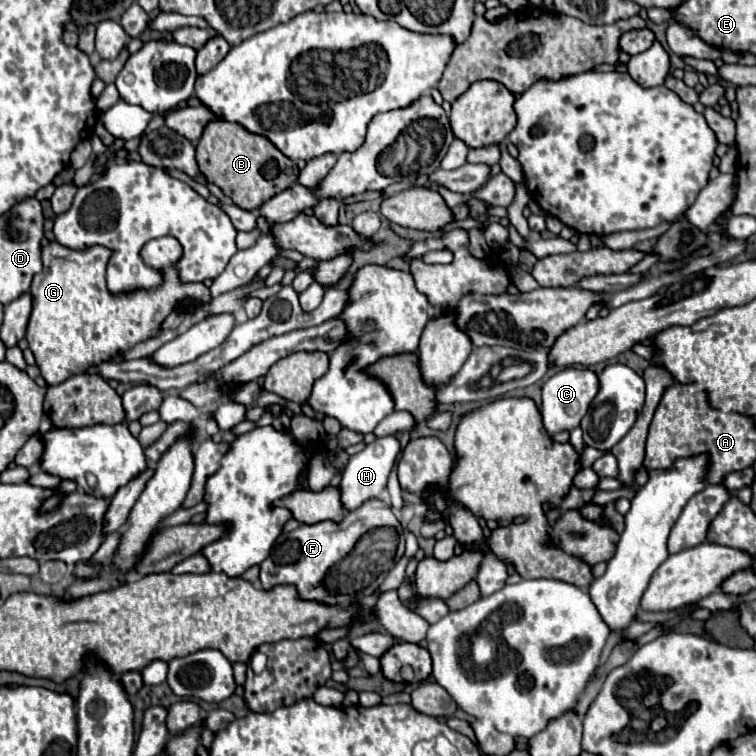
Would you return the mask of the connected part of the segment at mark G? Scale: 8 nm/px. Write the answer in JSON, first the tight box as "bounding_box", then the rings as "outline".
{"bounding_box":[27,236,211,386],"outline":[[[173,236],[149,240],[141,248],[143,262],[163,276],[157,288],[111,294],[105,284],[105,266],[111,254],[105,246],[91,246],[81,252],[51,242],[43,248],[43,270],[31,284],[33,312],[27,326],[27,340],[35,364],[49,386],[61,384],[73,374],[85,374],[91,366],[109,362],[119,356],[119,352],[131,350],[137,342],[157,336],[163,320],[179,308],[185,298],[197,304],[211,302],[211,292],[203,282],[181,282],[175,264],[181,260],[183,248]]]}

